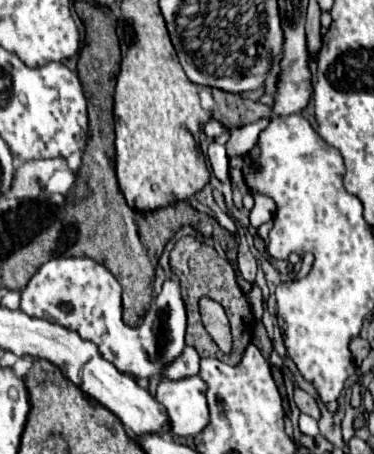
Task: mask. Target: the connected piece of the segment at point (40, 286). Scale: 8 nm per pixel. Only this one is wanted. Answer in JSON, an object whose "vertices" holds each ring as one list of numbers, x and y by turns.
{"vertices":[[53,258,47,264,39,268,39,272,29,280,27,288,21,292,21,310,29,316,43,318,47,322,59,324,71,332,77,332,83,340,93,342,99,348,99,354,115,364,119,372,127,372,133,376,159,376,165,364,173,362,185,348,185,324,187,324,187,314,185,314,185,304,181,298,181,288,179,282,167,280,163,284,163,290,157,298,153,298,153,306,149,314,145,316,143,324,137,328,127,326,122,320,122,287,117,278,99,262,91,258]]}

